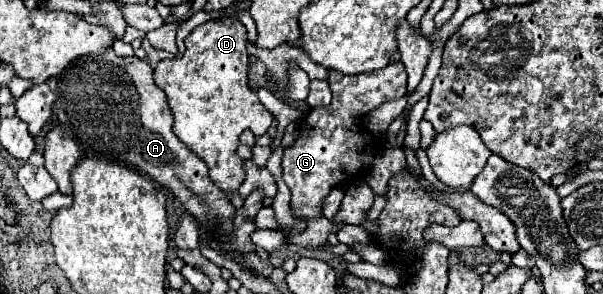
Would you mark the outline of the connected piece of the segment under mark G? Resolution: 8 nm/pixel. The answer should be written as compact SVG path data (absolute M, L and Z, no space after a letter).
M401 60L389 62L385 68L357 76L345 76L329 70L329 86L333 102L329 106L311 108L297 122L297 140L285 148L283 154L283 180L291 190L291 212L303 220L319 220L323 200L327 194L349 180L351 174L365 174L373 166L375 154L381 148L377 138L359 124L359 118L371 114L375 108L389 100L407 94L407 72Z

